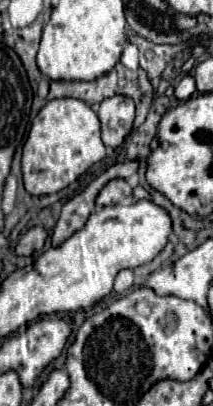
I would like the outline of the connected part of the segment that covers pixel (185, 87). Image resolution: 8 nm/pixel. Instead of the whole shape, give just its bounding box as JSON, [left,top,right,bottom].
[175,75,195,101]

